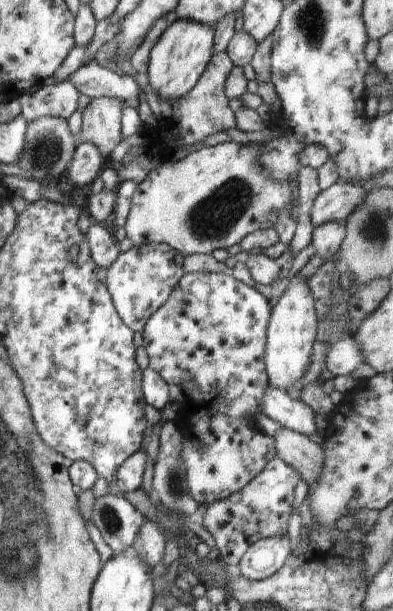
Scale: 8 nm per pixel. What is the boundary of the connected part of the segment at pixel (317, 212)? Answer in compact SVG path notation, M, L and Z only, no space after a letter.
M333 184L330 188L321 189L317 198L315 198L313 208L311 208L311 222L313 226L321 226L329 222L345 222L347 216L361 204L367 188L352 184Z

